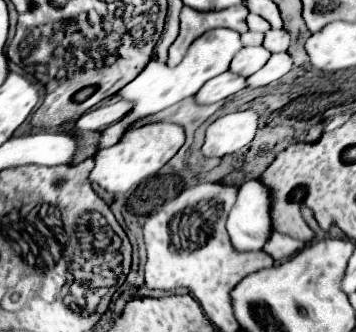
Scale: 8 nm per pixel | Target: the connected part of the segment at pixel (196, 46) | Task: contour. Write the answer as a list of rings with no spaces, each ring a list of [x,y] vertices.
[[[216,28],[203,33],[201,37],[197,37],[191,43],[191,47],[187,49],[183,61],[177,67],[167,67],[165,63],[159,63],[157,59],[151,59],[149,65],[143,69],[143,73],[137,75],[137,77],[145,77],[145,81],[143,81],[145,89],[139,95],[133,111],[127,117],[123,117],[121,121],[117,121],[111,127],[107,127],[105,131],[101,131],[101,137],[97,141],[97,151],[113,147],[117,141],[121,141],[123,133],[135,121],[139,121],[143,117],[149,117],[149,115],[155,115],[155,113],[159,113],[159,111],[187,99],[187,97],[193,97],[197,93],[197,89],[201,89],[209,79],[229,71],[229,63],[231,63],[231,59],[235,57],[235,53],[241,47],[243,47],[243,43],[241,43],[241,35],[237,31],[228,28]]]

